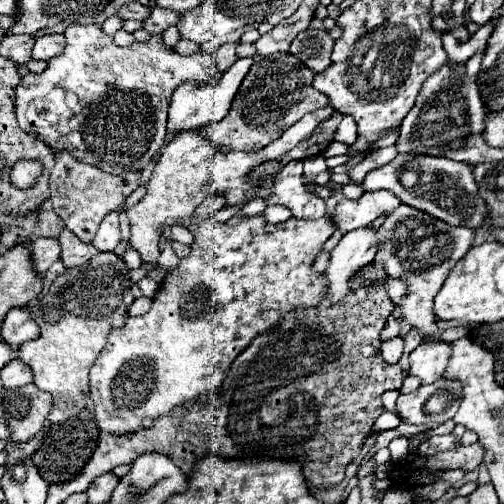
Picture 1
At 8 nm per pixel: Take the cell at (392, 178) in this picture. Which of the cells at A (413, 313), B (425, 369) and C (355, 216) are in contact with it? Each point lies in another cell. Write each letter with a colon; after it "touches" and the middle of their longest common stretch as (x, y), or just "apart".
A: touches (438, 217)
B: apart
C: touches (389, 191)

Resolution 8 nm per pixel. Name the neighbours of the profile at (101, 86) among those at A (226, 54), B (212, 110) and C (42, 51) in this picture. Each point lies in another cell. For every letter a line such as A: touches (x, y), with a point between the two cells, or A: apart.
A: touches (215, 63)
B: touches (175, 90)
C: touches (62, 51)

